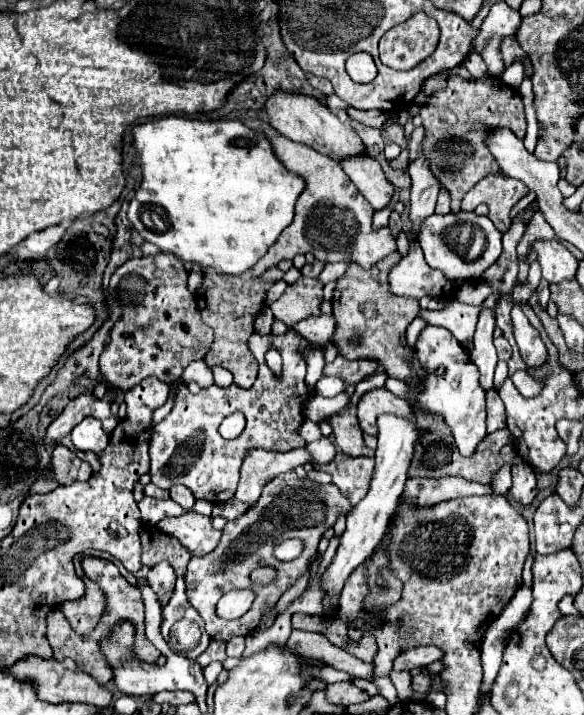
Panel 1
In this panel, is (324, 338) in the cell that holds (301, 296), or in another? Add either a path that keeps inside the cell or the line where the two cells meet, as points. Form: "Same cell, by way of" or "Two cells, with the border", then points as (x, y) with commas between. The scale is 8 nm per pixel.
Two cells, with the border (288, 324), (294, 325), (298, 322), (301, 322), (302, 320), (311, 317), (318, 317), (323, 314)

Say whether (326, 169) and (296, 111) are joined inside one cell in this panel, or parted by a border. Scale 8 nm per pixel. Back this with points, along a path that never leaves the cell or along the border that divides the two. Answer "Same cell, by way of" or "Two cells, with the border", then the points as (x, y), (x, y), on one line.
Two cells, with the border (269, 123), (272, 128), (275, 128), (287, 139), (305, 144), (316, 152), (341, 162)

